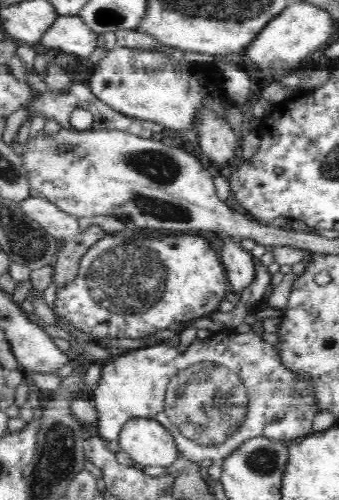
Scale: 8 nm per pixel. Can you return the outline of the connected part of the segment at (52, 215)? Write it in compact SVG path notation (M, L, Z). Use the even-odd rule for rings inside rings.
M30 197L20 203L21 212L27 218L38 222L45 232L60 243L71 238L79 231L79 217L63 212L55 203L43 197Z

